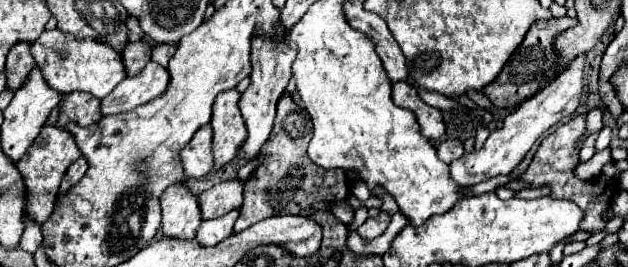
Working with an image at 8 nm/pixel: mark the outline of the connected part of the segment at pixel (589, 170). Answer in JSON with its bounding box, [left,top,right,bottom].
[574,147,612,179]

